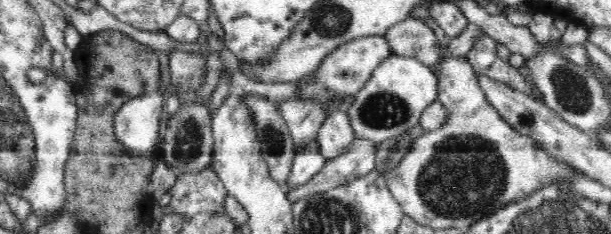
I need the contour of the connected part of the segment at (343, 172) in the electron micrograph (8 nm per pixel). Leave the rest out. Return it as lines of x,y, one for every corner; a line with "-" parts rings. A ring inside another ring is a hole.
356,139
348,150
338,158
327,160
319,173
309,182
289,188
289,203
304,200
313,194
323,193
347,184
350,180
366,176
375,170
377,143

